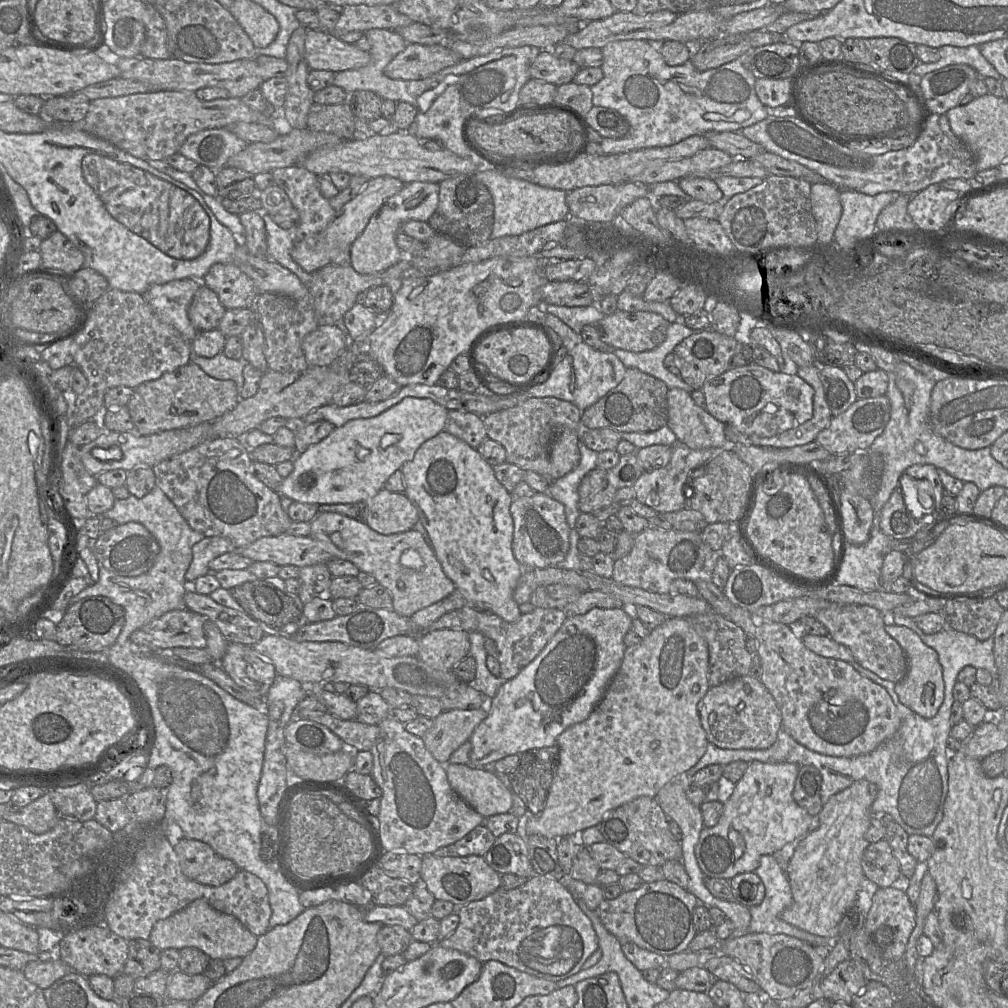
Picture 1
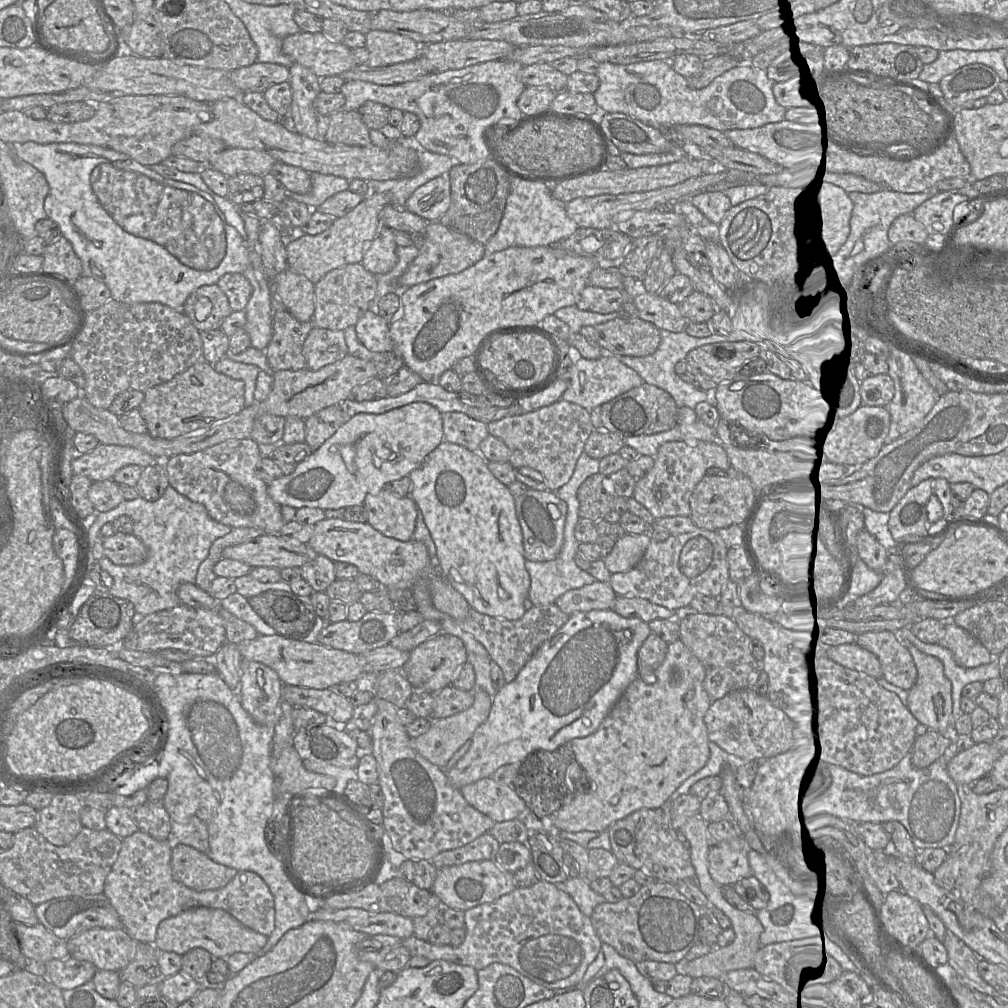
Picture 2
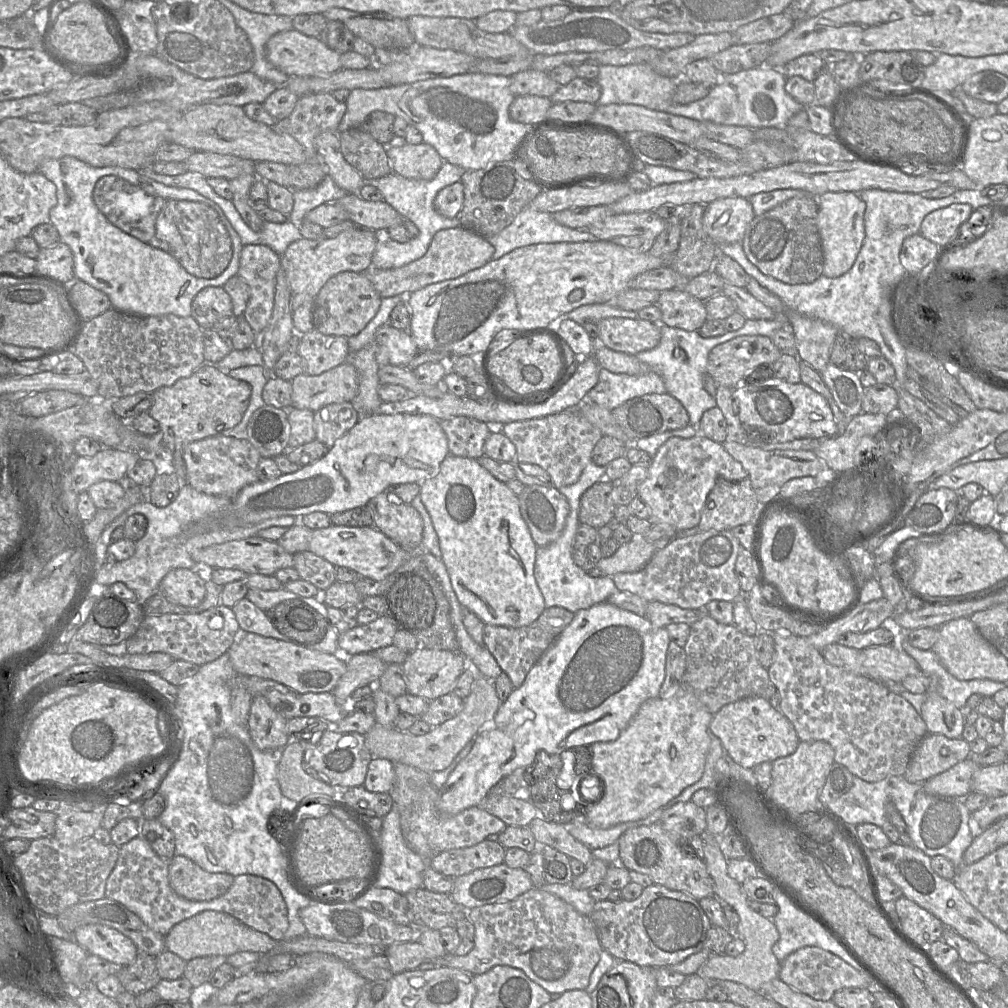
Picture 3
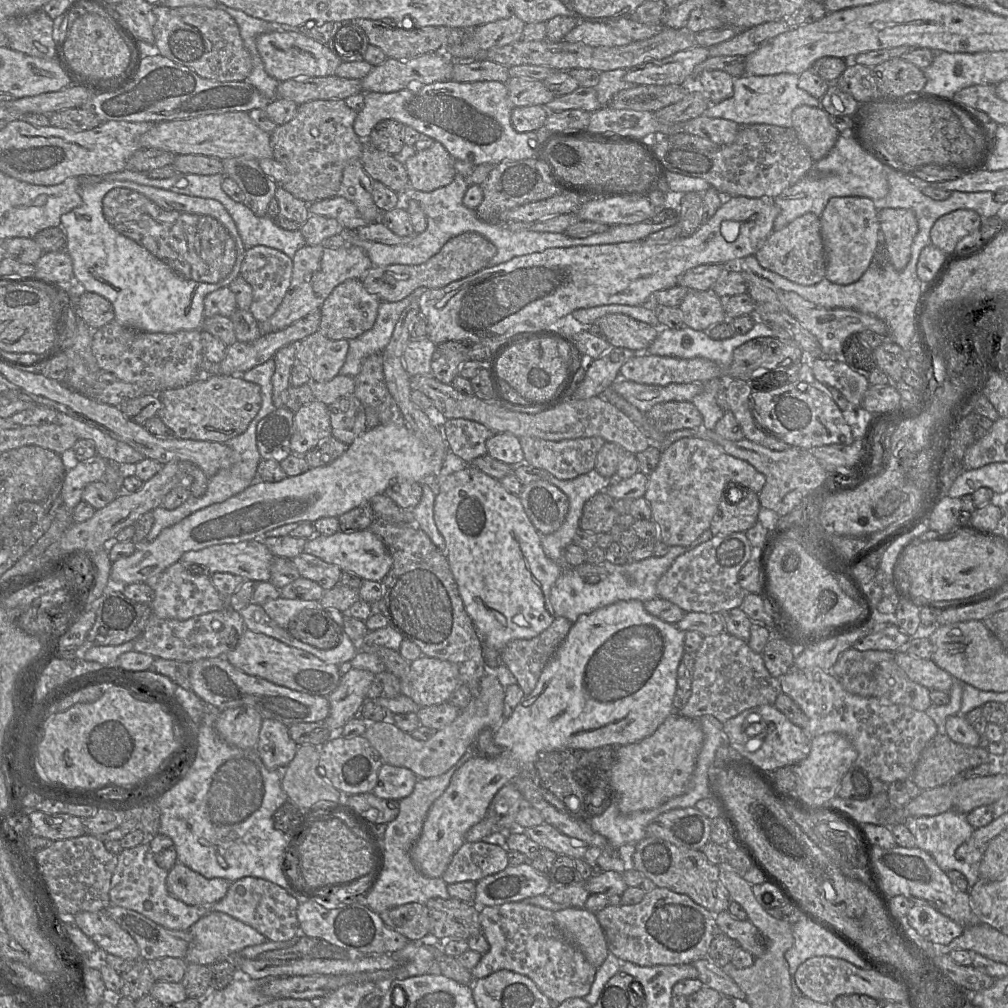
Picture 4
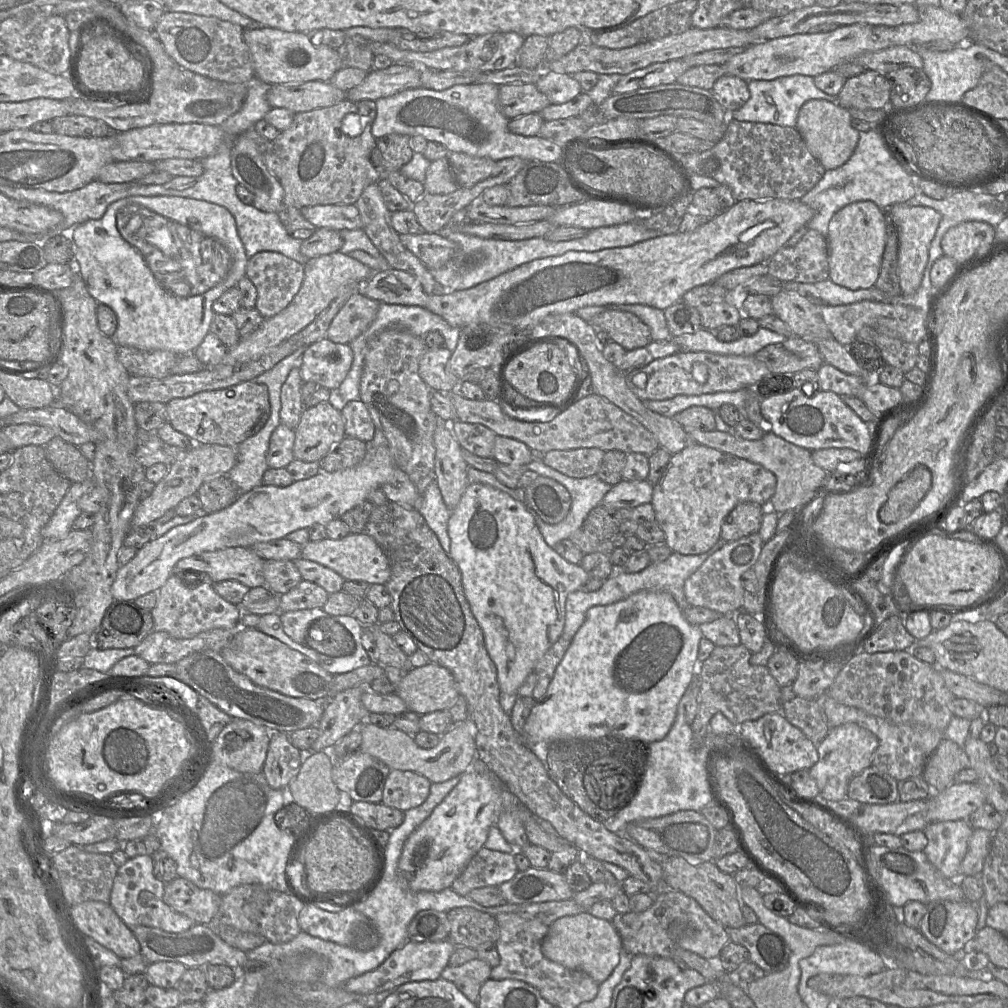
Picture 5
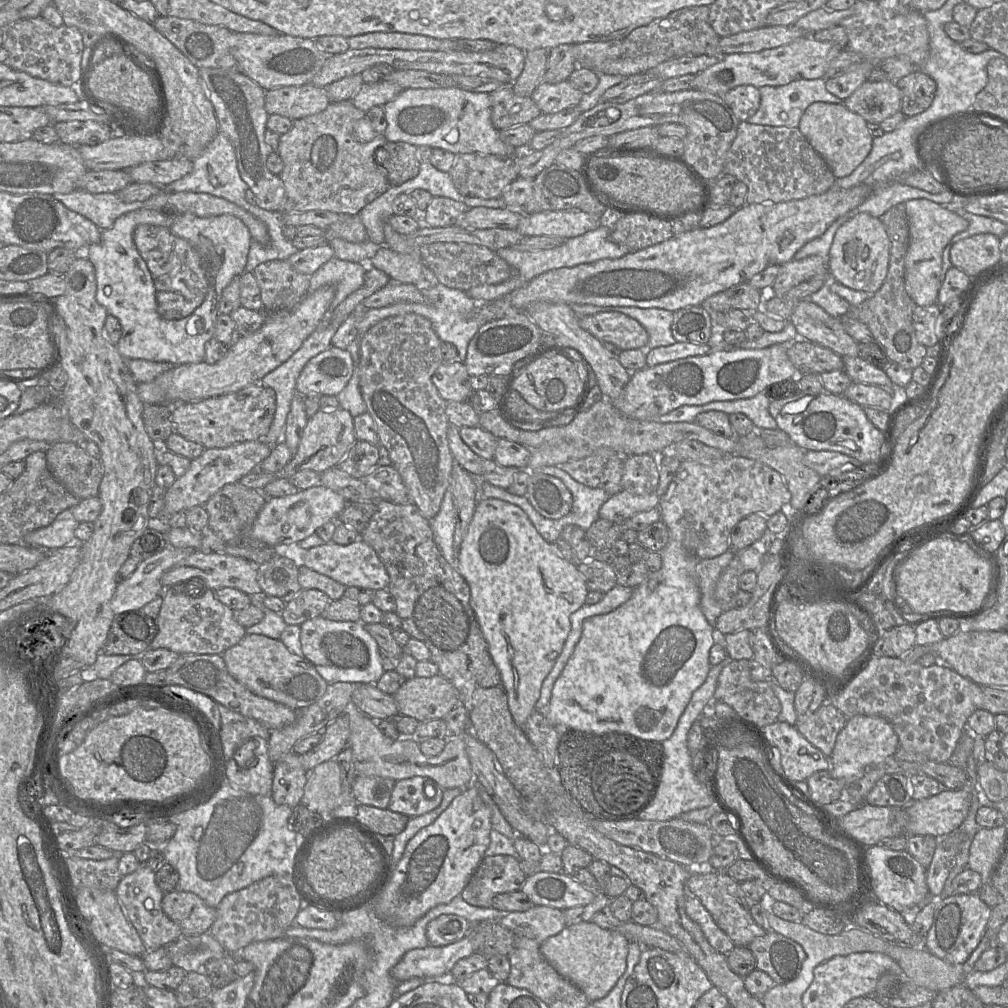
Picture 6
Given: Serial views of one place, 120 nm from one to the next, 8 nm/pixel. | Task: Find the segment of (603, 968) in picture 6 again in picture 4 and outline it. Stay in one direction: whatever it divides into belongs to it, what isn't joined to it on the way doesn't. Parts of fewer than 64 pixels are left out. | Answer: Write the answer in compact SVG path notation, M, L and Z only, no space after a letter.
M566 908L556 911L554 918L564 936L598 969L608 956L609 950L595 913L586 908Z

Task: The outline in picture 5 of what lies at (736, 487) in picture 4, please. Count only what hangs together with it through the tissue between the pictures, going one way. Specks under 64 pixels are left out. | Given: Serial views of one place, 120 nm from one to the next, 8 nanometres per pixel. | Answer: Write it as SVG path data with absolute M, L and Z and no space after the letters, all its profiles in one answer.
M753 502L739 503L724 519L721 538L730 542L758 533L763 516L762 505Z

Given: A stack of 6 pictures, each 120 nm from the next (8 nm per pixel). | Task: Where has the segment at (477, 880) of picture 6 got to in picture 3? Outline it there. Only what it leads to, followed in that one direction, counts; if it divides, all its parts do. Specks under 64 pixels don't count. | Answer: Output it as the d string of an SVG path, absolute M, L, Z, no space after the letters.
M485 839L474 846L443 851L427 863L437 872L458 877L504 863L505 850L499 842Z

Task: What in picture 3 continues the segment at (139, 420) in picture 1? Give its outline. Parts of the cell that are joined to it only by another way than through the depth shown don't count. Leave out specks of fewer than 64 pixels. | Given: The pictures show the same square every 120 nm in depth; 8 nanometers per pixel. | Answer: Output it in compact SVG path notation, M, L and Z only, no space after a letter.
M204 363L191 376L181 378L171 386L152 393L153 404L148 413L160 426L159 439L172 453L172 462L180 483L186 483L186 466L182 451L186 444L220 435L237 426L249 405L251 386L230 377L215 364Z

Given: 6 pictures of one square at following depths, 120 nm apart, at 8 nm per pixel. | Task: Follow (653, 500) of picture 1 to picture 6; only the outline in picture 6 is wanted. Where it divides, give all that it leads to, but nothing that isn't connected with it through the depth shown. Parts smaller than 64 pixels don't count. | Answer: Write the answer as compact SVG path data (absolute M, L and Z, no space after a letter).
M725 455L713 464L702 464L692 460L681 461L674 479L665 494L660 497L658 507L661 520L670 531L670 538L679 541L688 553L698 559L708 559L728 551L731 531L741 519L752 513L772 516L790 501L791 493L779 472L753 459Z

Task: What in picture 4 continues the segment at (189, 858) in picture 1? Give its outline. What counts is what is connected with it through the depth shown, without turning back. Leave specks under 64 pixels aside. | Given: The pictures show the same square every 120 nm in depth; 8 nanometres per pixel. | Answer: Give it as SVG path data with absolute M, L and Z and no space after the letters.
M178 861L168 871L166 879L169 893L188 905L219 901L226 895L230 883L222 877L206 878Z

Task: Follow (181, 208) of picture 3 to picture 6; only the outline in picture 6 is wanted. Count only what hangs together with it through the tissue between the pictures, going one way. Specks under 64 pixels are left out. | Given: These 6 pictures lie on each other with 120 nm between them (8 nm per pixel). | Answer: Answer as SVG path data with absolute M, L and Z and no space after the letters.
M140 208L120 216L111 228L101 231L100 242L88 246L84 255L95 268L97 302L121 324L122 334L116 345L120 355L126 360L144 359L174 366L204 361L205 344L214 337L222 292L247 266L252 241L247 226L229 214L198 217Z

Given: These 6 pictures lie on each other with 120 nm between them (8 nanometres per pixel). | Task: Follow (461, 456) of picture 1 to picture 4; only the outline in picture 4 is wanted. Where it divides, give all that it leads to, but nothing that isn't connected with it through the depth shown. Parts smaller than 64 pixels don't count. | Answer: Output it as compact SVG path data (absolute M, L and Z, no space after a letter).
M466 464L464 468L454 471L442 478L435 498L434 520L439 532L445 540L446 557L457 584L459 594L463 600L465 610L472 619L484 646L490 646L500 652L510 641L536 637L551 625L556 615L550 602L550 591L562 573L562 567L545 554L541 544L541 535L527 516L519 496L510 493L499 480L487 475L473 465Z

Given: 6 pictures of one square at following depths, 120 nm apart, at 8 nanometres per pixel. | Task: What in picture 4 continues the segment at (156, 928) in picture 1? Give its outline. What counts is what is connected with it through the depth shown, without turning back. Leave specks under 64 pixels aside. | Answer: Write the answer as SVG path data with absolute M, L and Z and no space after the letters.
M219 911L211 912L200 918L190 927L189 932L192 935L192 942L184 957L185 961L207 966L211 966L222 959L231 959L242 949L267 941L264 935L248 924Z

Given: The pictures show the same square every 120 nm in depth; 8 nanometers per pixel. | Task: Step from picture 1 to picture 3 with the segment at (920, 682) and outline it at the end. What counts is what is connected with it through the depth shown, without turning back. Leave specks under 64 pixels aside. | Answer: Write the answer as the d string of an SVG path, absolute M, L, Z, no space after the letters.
M927 690L921 717L928 733L942 734L951 739L962 738L966 720L960 709L941 696L937 690Z

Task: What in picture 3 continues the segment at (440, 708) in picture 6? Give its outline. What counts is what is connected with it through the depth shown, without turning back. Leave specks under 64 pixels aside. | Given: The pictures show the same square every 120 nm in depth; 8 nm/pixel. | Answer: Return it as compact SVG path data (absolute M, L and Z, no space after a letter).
M419 646L408 654L401 665L407 693L432 701L454 691L468 660L460 651Z

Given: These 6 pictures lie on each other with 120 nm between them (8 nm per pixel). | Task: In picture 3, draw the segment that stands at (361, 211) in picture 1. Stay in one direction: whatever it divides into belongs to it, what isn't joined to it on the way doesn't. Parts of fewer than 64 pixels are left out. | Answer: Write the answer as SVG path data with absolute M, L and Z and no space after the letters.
M354 226L336 237L319 239L302 237L292 242L281 256L281 265L291 293L305 293L315 298L323 285L334 275L343 271L368 271L372 266L372 255L380 235L380 232Z

